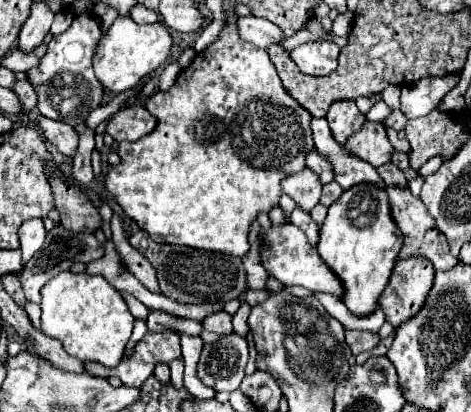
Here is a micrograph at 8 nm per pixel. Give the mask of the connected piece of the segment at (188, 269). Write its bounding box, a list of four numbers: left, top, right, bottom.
[129,231,247,303]

